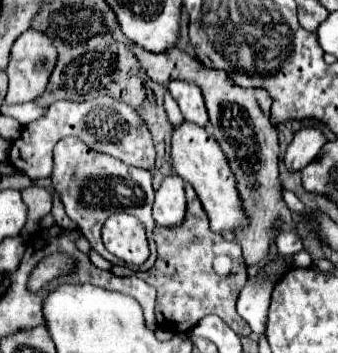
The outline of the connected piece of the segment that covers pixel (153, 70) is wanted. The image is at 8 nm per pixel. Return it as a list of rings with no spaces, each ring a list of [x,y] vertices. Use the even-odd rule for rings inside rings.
[[[139,46],[133,48],[141,66],[145,68],[147,76],[155,82],[171,82],[171,80],[185,80],[193,82],[201,88],[209,120],[213,124],[213,136],[221,144],[229,164],[237,176],[237,188],[245,200],[245,210],[251,216],[251,224],[237,234],[245,250],[245,262],[257,264],[265,258],[271,238],[277,234],[273,230],[273,222],[281,218],[285,224],[291,224],[291,212],[281,198],[281,182],[279,182],[279,144],[277,144],[277,130],[269,124],[269,108],[271,98],[265,90],[243,90],[233,84],[233,80],[223,70],[209,70],[197,58],[191,60],[179,48],[169,48],[165,52],[147,52]]]

